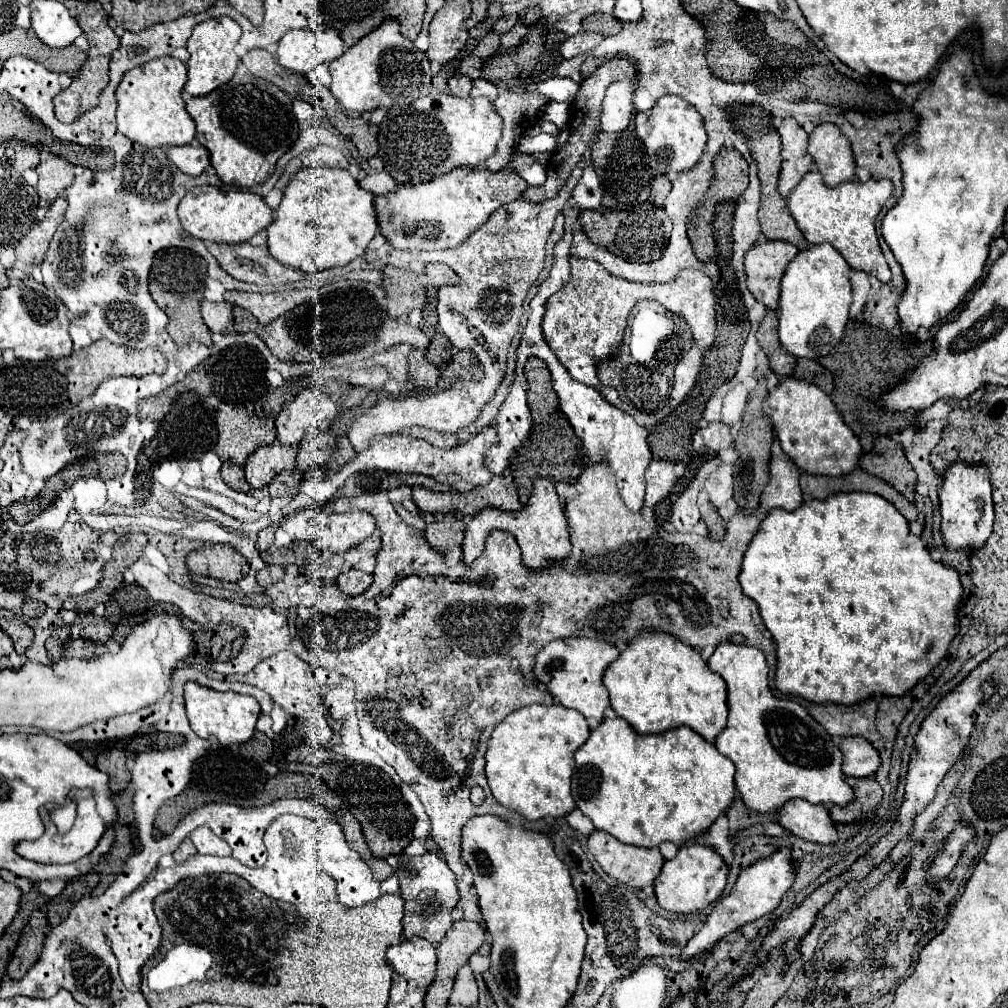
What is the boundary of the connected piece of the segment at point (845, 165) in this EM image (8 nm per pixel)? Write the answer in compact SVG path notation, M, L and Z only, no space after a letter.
M832 123L818 125L810 135L808 153L812 155L828 187L836 187L856 177L854 173L856 163L850 141L842 135L842 131L836 125Z

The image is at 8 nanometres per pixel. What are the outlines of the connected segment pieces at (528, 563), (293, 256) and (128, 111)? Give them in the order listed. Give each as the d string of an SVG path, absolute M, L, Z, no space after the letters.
M540 477L534 481L534 493L532 493L528 505L518 513L502 513L498 509L486 509L486 511L478 513L478 517L466 519L466 533L464 533L464 541L462 541L462 553L464 553L462 561L466 565L470 565L474 561L474 557L478 557L484 551L484 543L494 529L514 535L518 547L522 549L522 565L526 569L546 569L552 561L564 561L570 555L572 545L570 545L566 515L558 501L554 485L548 479Z
M302 169L284 189L280 207L272 209L273 221L266 229L270 255L278 263L306 273L350 263L366 251L370 239L378 233L372 201L374 195L358 187L358 181L346 169Z
M160 57L158 61L148 61L138 69L130 69L116 91L118 131L144 147L174 147L192 143L196 137L196 125L182 101L186 73L186 65L172 57Z

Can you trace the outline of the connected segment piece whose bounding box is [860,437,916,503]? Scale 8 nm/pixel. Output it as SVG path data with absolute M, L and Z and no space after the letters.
M880 437L870 453L864 453L860 459L860 467L884 479L894 489L898 489L910 503L914 503L914 485L916 485L916 473L912 465L906 461L904 447L890 437Z

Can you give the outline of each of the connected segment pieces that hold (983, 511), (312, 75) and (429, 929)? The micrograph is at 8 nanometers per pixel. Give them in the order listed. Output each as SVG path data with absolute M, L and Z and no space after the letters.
M954 461L944 473L940 485L940 513L942 513L942 537L950 549L974 551L986 543L994 523L994 503L990 497L990 473L978 463Z
M318 27L318 29L292 29L288 31L280 41L278 41L278 63L284 69L290 69L294 73L300 73L308 77L314 85L324 85L329 87L331 84L331 73L329 71L330 61L340 57L344 53L342 39L334 29L330 27Z
M424 853L418 857L404 857L402 865L398 867L398 877L400 877L400 895L404 897L404 917L402 917L402 927L404 927L404 939L410 937L422 937L434 945L438 945L448 929L452 927L452 909L456 907L460 895L456 889L456 879L446 861L438 853Z

